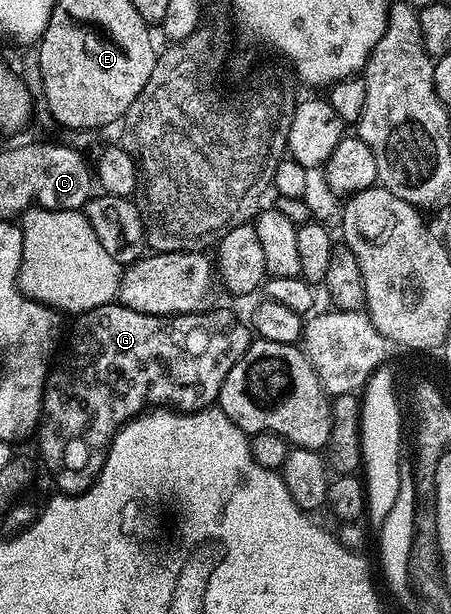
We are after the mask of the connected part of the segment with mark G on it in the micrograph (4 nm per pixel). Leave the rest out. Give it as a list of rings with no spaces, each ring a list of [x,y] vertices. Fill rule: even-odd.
[[[111,304],[108,306],[97,306],[94,310],[88,310],[77,319],[74,326],[74,339],[70,342],[70,347],[66,350],[66,355],[62,358],[62,363],[55,365],[49,376],[46,378],[46,391],[42,397],[42,421],[38,423],[36,439],[38,438],[38,450],[42,453],[42,462],[50,469],[50,474],[54,477],[57,489],[63,494],[83,494],[87,488],[98,478],[98,473],[102,471],[102,465],[106,459],[106,449],[114,439],[114,433],[127,422],[138,417],[139,414],[149,411],[151,408],[169,408],[179,412],[189,412],[192,410],[204,410],[208,406],[213,406],[218,401],[218,393],[224,384],[224,376],[232,372],[232,364],[244,356],[244,352],[250,347],[252,341],[252,330],[245,321],[242,321],[234,314],[230,308],[215,308],[206,314],[171,314],[169,318],[156,316],[155,314],[145,314],[129,310],[127,306],[121,304]]]

